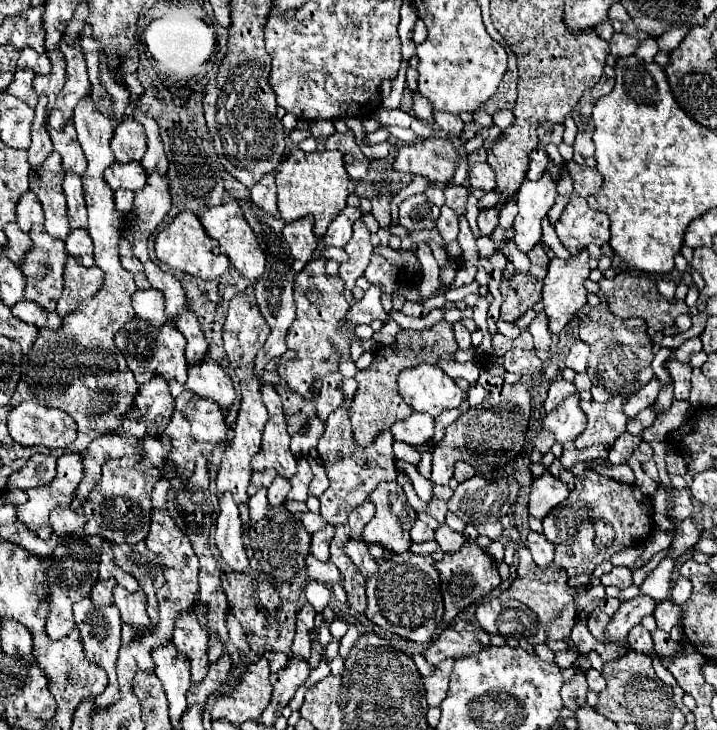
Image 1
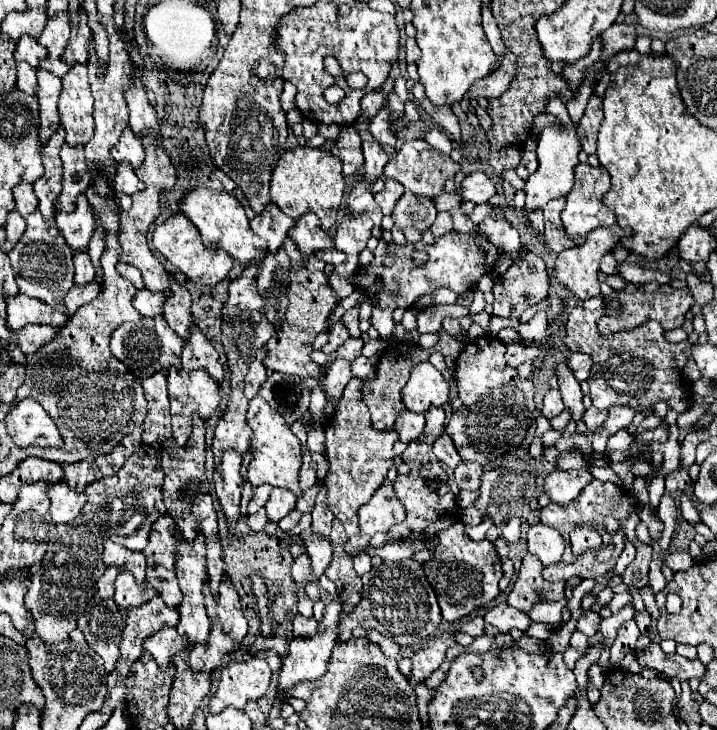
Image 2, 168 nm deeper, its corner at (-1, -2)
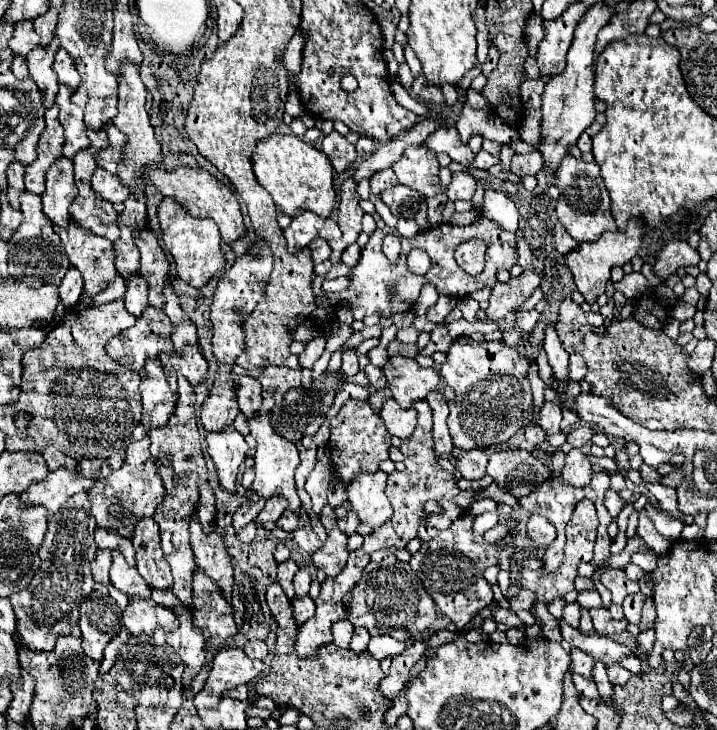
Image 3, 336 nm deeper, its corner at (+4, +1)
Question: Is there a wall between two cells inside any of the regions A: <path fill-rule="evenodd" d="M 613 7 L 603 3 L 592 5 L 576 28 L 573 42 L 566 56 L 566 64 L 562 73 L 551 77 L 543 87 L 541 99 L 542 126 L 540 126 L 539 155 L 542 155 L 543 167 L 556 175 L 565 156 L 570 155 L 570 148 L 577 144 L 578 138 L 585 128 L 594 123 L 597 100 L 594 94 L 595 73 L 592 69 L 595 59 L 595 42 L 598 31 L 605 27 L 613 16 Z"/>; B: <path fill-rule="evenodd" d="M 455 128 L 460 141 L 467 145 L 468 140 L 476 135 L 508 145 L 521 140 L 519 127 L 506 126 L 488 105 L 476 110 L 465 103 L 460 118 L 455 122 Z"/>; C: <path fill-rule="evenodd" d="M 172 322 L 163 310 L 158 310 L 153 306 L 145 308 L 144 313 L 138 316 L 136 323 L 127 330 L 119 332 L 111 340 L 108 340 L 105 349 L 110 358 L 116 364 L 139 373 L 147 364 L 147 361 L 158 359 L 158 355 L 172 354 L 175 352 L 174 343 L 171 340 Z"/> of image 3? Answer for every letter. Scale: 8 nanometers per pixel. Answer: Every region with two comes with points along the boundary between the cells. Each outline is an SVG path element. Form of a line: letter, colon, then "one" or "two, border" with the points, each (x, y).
A: one
B: one
C: one

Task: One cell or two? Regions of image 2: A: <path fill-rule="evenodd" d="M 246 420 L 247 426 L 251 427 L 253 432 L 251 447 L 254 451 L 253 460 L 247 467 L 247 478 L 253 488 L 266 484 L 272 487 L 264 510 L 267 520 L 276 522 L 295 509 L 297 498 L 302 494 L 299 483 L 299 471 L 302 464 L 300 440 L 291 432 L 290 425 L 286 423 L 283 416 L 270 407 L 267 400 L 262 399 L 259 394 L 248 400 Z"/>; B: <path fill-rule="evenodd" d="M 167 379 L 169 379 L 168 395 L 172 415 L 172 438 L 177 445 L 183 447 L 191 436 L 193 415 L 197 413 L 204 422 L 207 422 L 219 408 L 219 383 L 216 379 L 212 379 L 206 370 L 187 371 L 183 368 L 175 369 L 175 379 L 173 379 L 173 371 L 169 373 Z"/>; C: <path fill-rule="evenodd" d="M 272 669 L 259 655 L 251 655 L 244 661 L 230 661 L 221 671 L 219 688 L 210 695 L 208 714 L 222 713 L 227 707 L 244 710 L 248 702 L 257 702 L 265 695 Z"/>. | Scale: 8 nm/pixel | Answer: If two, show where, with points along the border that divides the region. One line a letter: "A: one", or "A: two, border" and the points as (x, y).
A: two, border (272, 488), (275, 486), (287, 488), (297, 497)
B: one
C: one

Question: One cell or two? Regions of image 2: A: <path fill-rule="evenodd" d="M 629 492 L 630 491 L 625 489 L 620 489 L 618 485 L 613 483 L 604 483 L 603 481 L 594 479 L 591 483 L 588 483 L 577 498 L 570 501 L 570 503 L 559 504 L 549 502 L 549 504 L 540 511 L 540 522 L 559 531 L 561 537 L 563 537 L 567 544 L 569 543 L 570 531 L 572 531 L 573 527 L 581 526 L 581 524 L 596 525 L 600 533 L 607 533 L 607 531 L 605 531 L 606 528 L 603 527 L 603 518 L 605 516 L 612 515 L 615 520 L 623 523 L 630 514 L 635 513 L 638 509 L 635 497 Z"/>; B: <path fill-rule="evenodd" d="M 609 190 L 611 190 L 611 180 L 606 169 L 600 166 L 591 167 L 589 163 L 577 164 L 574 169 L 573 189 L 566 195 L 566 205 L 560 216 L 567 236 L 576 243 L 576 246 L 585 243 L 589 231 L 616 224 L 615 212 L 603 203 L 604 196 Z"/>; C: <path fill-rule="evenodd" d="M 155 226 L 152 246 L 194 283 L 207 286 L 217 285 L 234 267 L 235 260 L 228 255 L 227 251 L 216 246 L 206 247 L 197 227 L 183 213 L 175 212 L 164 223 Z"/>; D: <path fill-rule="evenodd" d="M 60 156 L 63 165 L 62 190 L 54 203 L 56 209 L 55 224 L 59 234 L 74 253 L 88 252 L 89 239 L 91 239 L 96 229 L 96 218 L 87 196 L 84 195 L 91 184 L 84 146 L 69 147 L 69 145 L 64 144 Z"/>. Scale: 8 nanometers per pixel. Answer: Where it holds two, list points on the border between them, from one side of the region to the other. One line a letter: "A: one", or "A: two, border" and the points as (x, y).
A: one
B: one
C: one
D: two, border (83, 194), (76, 199), (73, 210), (70, 212), (56, 212)

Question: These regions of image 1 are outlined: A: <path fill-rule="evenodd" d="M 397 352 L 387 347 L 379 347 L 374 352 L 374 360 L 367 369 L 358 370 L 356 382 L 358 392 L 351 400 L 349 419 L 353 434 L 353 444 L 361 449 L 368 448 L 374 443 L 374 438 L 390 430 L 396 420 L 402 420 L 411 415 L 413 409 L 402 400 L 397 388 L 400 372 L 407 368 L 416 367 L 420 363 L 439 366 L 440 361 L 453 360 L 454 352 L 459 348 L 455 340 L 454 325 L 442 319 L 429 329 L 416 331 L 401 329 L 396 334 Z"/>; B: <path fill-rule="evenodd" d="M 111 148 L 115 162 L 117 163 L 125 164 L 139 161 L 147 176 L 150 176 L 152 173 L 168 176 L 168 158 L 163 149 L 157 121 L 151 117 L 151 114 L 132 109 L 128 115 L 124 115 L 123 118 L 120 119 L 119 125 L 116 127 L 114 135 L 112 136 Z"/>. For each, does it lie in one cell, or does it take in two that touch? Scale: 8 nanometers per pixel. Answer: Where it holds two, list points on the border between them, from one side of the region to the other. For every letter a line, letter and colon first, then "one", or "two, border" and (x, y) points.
A: one
B: two, border (131, 111), (132, 116), (142, 126), (146, 139), (145, 152), (139, 162)

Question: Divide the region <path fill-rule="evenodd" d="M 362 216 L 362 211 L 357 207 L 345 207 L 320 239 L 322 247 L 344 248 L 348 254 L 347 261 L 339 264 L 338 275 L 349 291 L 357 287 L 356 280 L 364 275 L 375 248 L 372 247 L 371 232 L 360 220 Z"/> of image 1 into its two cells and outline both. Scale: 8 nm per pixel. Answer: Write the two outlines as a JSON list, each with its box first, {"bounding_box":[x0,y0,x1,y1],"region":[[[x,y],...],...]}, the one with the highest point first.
[{"bounding_box":[320,207,362,248],"region":[[[345,207],[330,223],[325,235],[320,239],[320,245],[324,248],[346,246],[352,237],[354,222],[359,221],[362,216],[362,211],[357,207]]]},{"bounding_box":[338,221,375,291],"region":[[[363,221],[354,222],[353,233],[349,243],[344,246],[348,254],[347,261],[339,264],[338,275],[345,283],[345,288],[352,291],[356,286],[356,280],[364,275],[366,267],[370,264],[371,255],[375,247],[372,247],[371,232]]]}]

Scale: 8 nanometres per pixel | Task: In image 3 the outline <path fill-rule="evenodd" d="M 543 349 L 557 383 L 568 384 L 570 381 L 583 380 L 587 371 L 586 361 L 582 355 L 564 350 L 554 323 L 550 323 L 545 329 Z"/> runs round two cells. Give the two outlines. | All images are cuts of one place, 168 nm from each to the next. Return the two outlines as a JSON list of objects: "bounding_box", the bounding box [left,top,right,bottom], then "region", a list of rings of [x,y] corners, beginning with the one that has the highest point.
[{"bounding_box":[543,323,571,384],"region":[[[550,323],[545,329],[543,349],[554,372],[555,381],[568,384],[571,381],[569,377],[569,352],[564,350],[555,331],[554,323]]]},{"bounding_box":[569,353,587,381],"region":[[[569,353],[569,377],[571,381],[581,381],[587,371],[586,361],[582,355]]]}]

